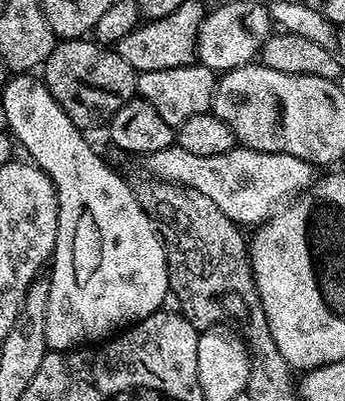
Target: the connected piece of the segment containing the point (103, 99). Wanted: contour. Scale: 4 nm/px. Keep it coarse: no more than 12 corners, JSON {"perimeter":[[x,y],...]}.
{"perimeter":[[92,39],[61,40],[44,86],[81,127],[137,96],[136,70]]}

